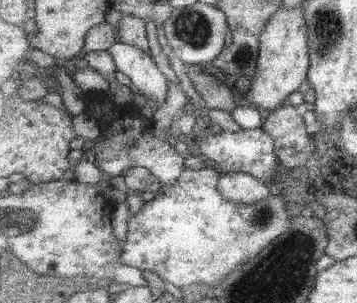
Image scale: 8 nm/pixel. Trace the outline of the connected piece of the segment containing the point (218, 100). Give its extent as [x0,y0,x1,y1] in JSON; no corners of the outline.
[187,66,239,113]

